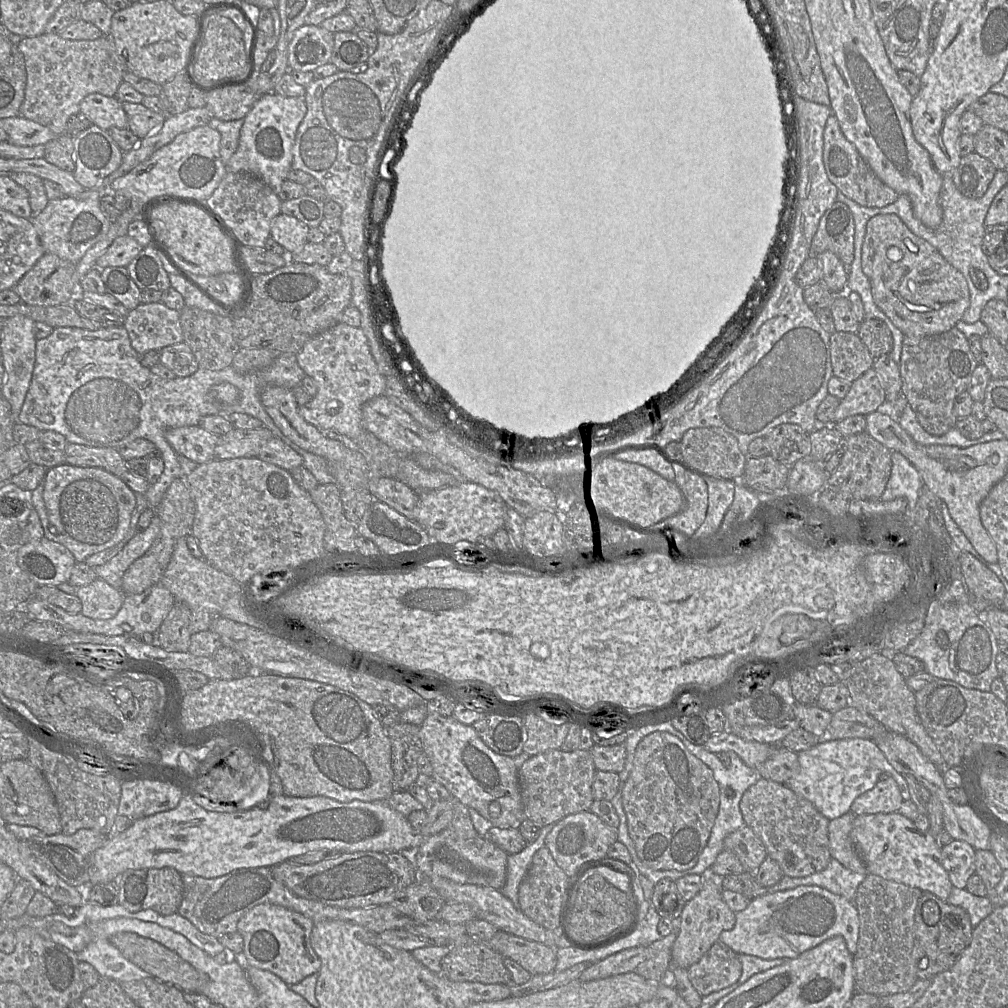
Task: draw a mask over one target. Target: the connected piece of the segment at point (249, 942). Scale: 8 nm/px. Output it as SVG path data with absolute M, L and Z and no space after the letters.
M259 904L246 912L238 921L237 932L244 939L241 955L247 966L267 970L281 978L287 985L301 982L319 973L321 960L311 945L314 921L301 913L274 904Z

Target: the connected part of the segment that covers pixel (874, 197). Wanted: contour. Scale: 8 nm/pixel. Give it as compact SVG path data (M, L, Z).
M834 114L829 116L824 130L823 162L829 180L841 193L861 206L881 208L899 197L876 176L855 146L846 139Z

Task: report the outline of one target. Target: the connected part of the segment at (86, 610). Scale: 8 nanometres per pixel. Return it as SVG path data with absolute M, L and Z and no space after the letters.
M97 577L92 583L77 589L81 614L91 619L113 618L122 606L124 594Z

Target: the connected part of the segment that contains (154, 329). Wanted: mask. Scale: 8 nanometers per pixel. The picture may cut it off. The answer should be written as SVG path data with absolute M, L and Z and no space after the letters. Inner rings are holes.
M161 301L140 303L127 313L123 327L138 354L150 350L161 351L183 341L180 312L168 308Z

